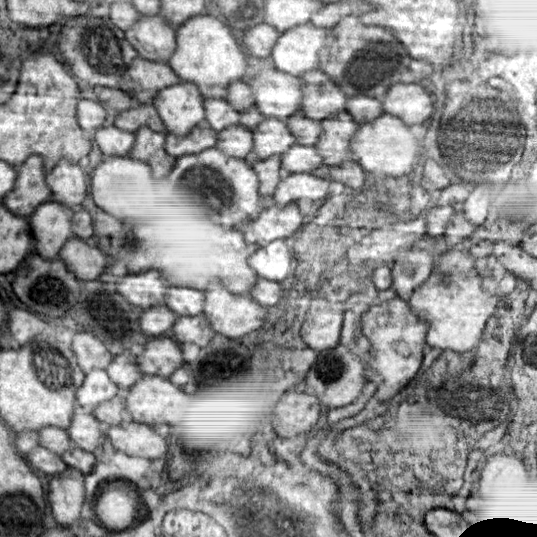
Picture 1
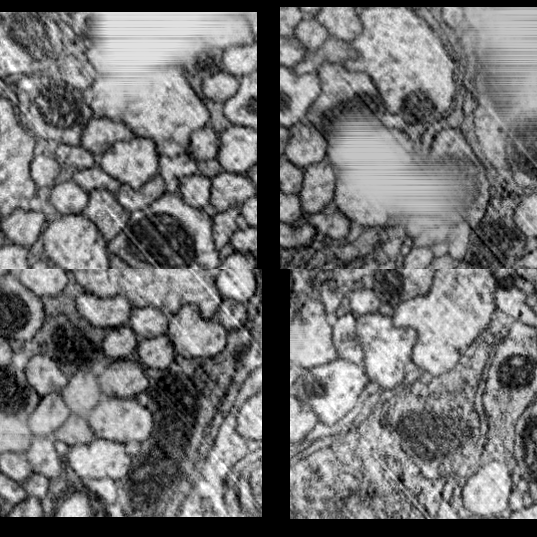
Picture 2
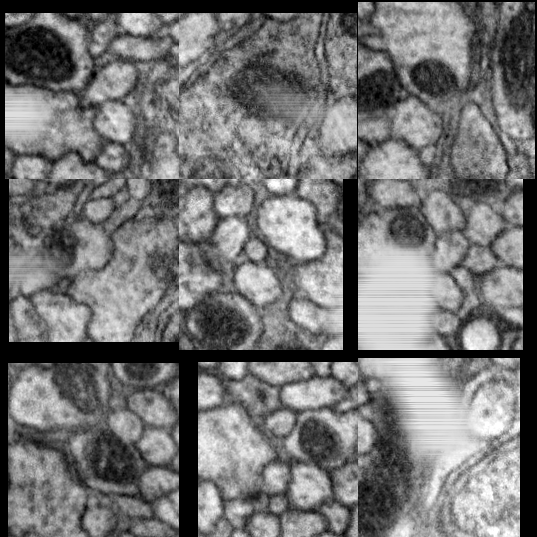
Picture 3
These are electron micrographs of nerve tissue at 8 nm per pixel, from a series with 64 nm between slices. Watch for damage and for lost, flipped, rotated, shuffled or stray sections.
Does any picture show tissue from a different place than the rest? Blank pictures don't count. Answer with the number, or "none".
none

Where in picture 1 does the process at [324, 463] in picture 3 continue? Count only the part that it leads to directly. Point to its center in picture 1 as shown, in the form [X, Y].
[295, 53]

